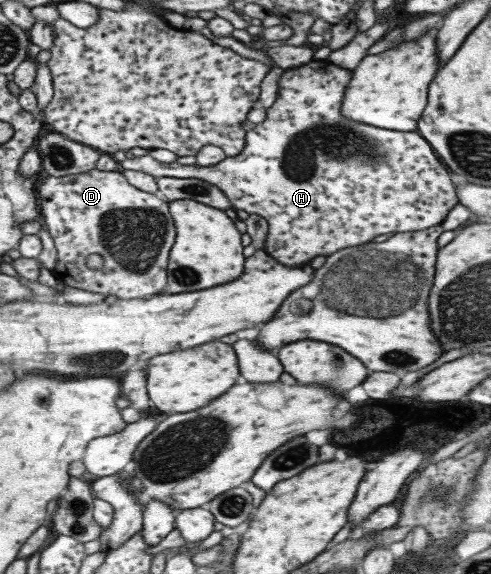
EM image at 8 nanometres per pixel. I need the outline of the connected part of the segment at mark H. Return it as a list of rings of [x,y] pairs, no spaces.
[[[313,59],[302,66],[286,69],[277,82],[277,95],[275,101],[269,108],[265,109],[265,117],[252,128],[245,132],[245,143],[242,150],[237,156],[225,156],[224,160],[213,164],[212,166],[180,165],[176,161],[172,163],[158,162],[149,155],[124,159],[118,162],[122,170],[135,170],[155,179],[158,177],[174,177],[174,178],[195,178],[205,180],[213,184],[226,196],[231,208],[236,210],[244,210],[248,214],[257,214],[266,220],[267,233],[263,242],[264,252],[269,254],[278,263],[287,267],[298,267],[309,263],[315,256],[328,256],[341,248],[358,247],[361,244],[370,242],[375,236],[380,234],[388,234],[388,232],[416,232],[436,225],[439,225],[447,212],[459,202],[456,196],[454,185],[450,182],[449,171],[441,160],[435,155],[432,147],[424,140],[417,131],[400,132],[391,131],[366,124],[358,124],[354,120],[348,120],[341,115],[340,107],[342,102],[342,94],[344,88],[350,80],[350,70],[344,70],[328,60]]]

